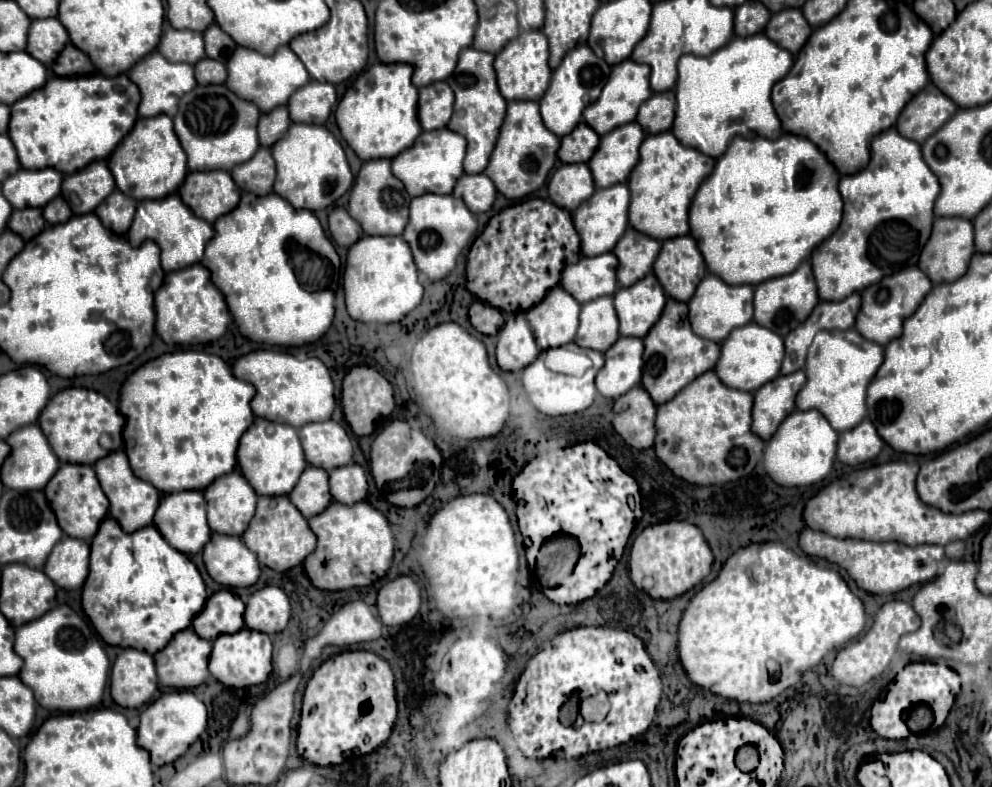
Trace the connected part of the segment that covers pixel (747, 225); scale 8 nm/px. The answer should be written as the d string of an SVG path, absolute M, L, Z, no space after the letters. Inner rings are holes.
M793 134L779 140L733 138L727 152L715 162L711 176L699 186L689 208L691 236L695 238L709 272L731 286L755 286L765 278L791 274L805 258L809 258L811 250L839 226L843 200L837 182L839 172L835 166L831 166L807 138Z

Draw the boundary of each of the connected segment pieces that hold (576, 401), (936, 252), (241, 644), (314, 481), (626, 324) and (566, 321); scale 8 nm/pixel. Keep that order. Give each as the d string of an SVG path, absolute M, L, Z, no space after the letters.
M569 344L567 348L571 350L577 350L577 352L583 352L587 354L591 360L593 360L593 366L581 376L581 378L571 378L571 376L563 376L563 374L557 374L557 372L551 372L545 368L543 360L537 358L535 362L531 362L525 370L523 370L523 388L525 392L529 394L529 400L531 404L547 414L547 416L565 416L565 414L575 414L575 412L581 412L585 408L589 408L593 404L593 398L595 398L595 374L599 372L599 368L603 366L603 354L601 352L595 352L595 350L581 350L577 348L575 344Z
M935 218L931 238L919 256L919 268L927 274L927 278L933 284L955 282L957 278L961 278L961 274L965 274L973 252L975 252L973 224L969 220L965 220L965 218Z
M239 630L235 634L221 634L213 642L213 652L209 658L209 672L225 686L231 688L247 688L253 684L261 684L271 674L271 640L263 632L255 630Z
M307 466L297 486L291 490L289 500L297 506L297 510L301 510L301 514L305 514L305 518L321 514L321 510L325 510L325 506L331 502L327 480L329 476L325 470L317 466Z
M647 274L641 282L615 292L615 310L619 316L619 334L643 338L653 322L661 316L667 296L655 274Z
M561 286L549 290L537 306L525 312L529 328L537 338L537 346L547 350L573 342L579 326L579 310L579 302Z

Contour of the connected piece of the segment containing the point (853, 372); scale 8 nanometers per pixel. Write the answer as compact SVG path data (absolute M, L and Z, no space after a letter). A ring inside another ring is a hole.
M823 330L813 338L809 346L805 374L807 384L801 388L795 400L795 410L821 410L833 430L845 432L857 426L865 414L865 390L873 374L883 362L883 348L875 342L861 338L855 330Z

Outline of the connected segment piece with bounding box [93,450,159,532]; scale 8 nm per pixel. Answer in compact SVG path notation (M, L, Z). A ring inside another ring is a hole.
M115 450L113 454L107 454L105 458L97 460L93 468L101 482L101 488L105 490L105 496L109 498L109 514L121 524L121 528L125 532L135 532L153 522L153 514L155 514L157 502L159 502L159 492L153 486L149 486L149 482L145 482L133 474L127 454L123 450Z

